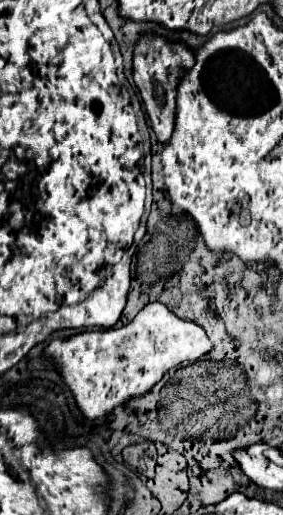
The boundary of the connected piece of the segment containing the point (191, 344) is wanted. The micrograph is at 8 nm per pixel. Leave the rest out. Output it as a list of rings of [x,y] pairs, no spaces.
[[[152,302],[122,328],[82,332],[68,340],[52,340],[46,354],[54,360],[56,370],[74,392],[84,416],[94,420],[106,416],[128,398],[148,392],[168,368],[182,364],[182,360],[202,360],[210,350],[212,342],[202,326],[178,318],[160,302]]]

